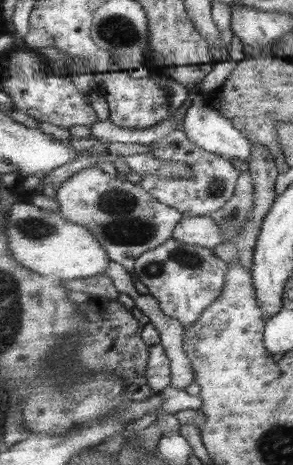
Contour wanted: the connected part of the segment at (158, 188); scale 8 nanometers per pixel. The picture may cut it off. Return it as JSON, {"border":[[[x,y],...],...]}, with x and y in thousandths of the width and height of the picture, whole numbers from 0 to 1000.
{"border":[[[621,275],[587,282],[580,290],[512,310],[526,323],[515,335],[546,340],[560,348],[621,348],[655,361],[655,381],[573,383],[505,372],[485,378],[478,396],[546,434],[601,445],[614,456],[645,465],[710,465],[751,452],[788,426],[802,424],[809,396],[826,368],[799,357],[785,340],[754,338],[720,325],[696,323],[648,303],[635,282]]]}

